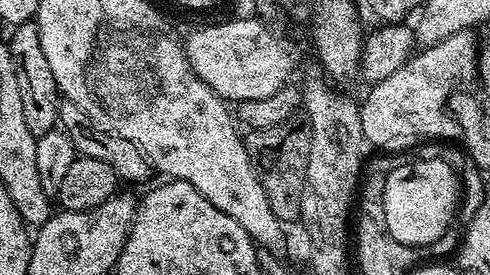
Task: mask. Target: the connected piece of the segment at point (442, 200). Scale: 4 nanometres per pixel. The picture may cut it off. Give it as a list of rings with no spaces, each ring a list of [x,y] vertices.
[[[415,159],[405,161],[387,174],[381,184],[383,190],[382,226],[392,239],[401,245],[426,249],[451,227],[455,219],[455,206],[459,203],[459,179],[443,159]]]

